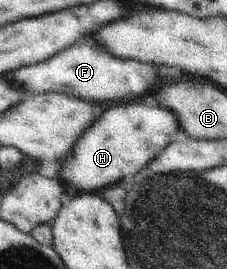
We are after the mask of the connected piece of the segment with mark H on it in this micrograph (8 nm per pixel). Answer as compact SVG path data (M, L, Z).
M121 104L100 112L95 122L81 134L75 142L71 156L65 161L59 160L62 167L59 176L77 190L101 190L113 186L125 176L133 176L148 163L155 160L173 141L173 135L179 130L175 112L161 106L145 104Z

